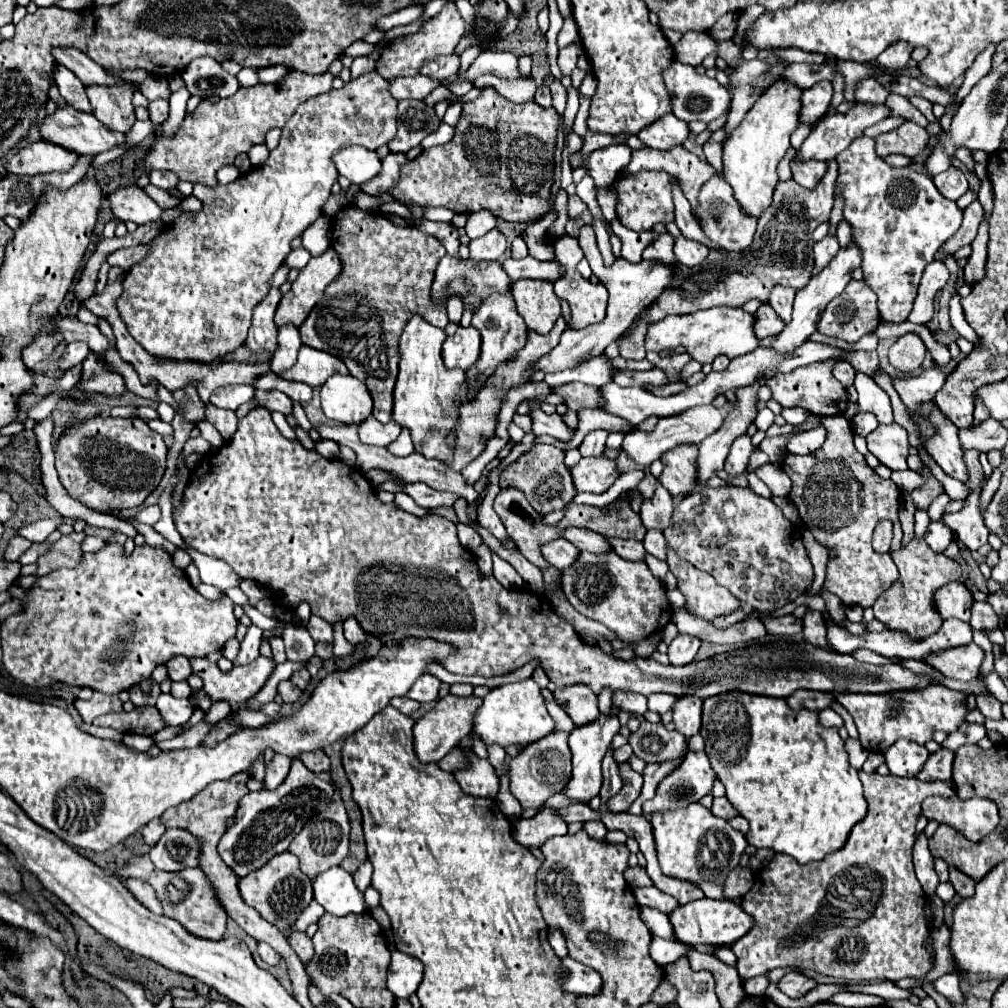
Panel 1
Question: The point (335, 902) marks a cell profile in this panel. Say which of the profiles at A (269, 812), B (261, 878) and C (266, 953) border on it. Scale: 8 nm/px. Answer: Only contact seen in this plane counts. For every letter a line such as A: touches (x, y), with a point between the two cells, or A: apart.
A: apart
B: touches (312, 889)
C: apart

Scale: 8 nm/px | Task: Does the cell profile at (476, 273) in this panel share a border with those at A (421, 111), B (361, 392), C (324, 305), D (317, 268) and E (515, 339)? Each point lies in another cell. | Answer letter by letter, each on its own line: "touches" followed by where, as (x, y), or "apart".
A: apart
B: apart
C: touches (433, 281)
D: apart
E: touches (499, 293)

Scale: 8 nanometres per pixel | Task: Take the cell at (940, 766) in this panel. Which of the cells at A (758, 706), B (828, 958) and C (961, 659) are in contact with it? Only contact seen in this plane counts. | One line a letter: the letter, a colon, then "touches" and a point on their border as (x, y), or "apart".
A: apart
B: touches (933, 780)
C: apart

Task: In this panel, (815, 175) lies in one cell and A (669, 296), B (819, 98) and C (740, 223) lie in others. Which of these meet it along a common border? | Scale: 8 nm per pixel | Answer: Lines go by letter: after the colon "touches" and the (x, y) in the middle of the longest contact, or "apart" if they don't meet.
A: touches (817, 185)
B: apart
C: apart

